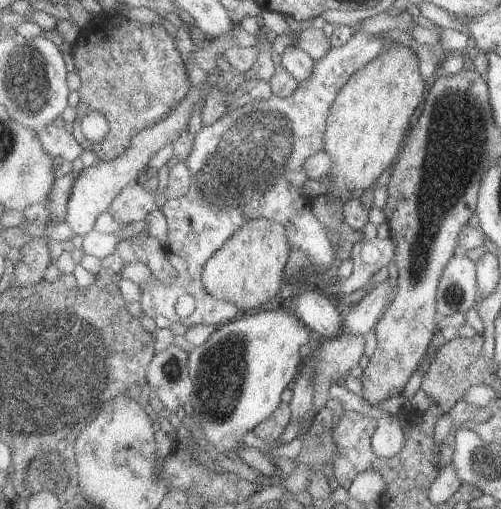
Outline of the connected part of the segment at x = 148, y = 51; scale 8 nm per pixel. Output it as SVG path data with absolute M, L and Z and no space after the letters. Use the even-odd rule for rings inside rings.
M108 17L102 27L112 29L106 36L104 31L96 31L94 36L88 31L84 32L73 45L76 73L83 80L74 134L86 150L96 153L99 161L110 162L128 153L134 140L146 128L154 127L170 117L186 101L194 87L186 61L182 59L182 51L176 45L176 37L166 25L146 24L126 17L114 23L114 19L110 21ZM94 110L104 111L112 124L109 137L101 142L88 139L83 129L83 119Z

